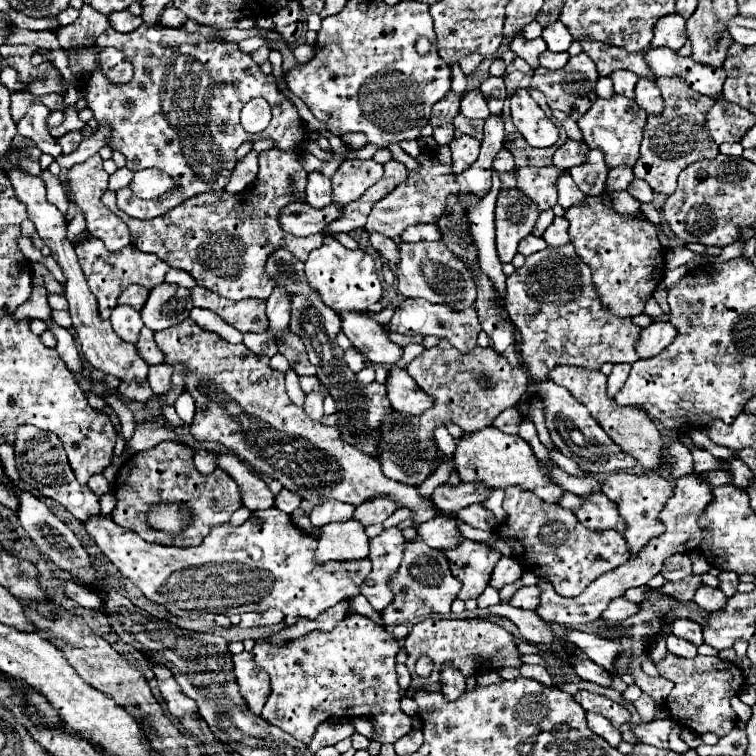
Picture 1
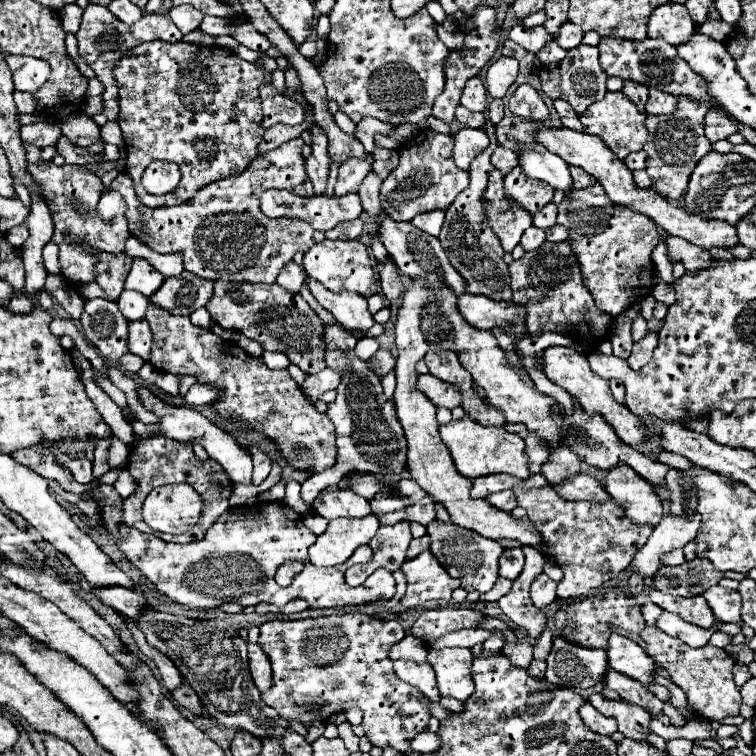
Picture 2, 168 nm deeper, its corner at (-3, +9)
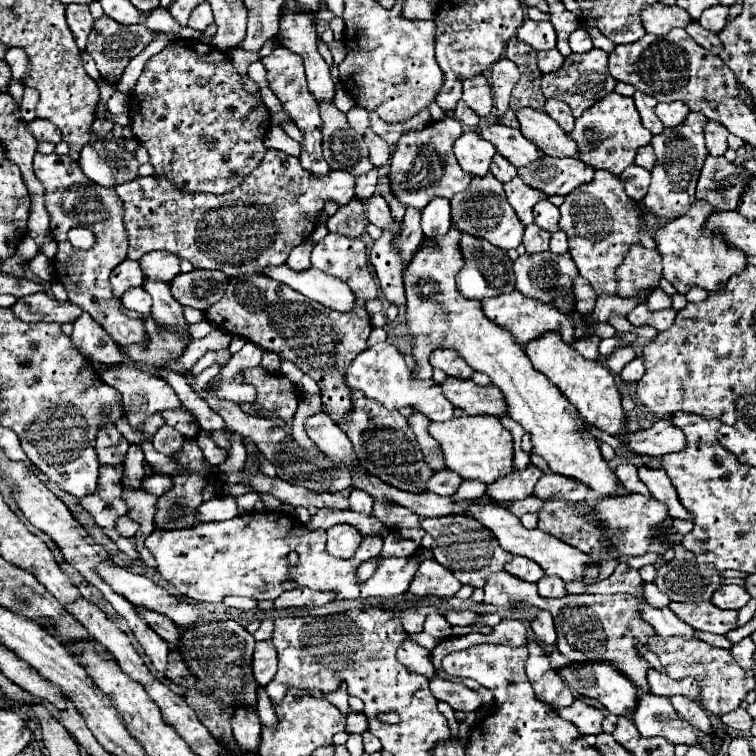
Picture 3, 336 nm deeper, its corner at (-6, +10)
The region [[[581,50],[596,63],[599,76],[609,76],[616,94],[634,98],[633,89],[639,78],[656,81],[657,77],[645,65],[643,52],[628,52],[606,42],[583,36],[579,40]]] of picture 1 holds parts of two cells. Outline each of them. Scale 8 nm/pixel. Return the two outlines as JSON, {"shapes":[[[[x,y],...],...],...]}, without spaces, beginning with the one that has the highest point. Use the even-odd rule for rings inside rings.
{"shapes":[[[[583,36],[579,40],[581,50],[596,63],[599,76],[609,76],[612,71],[631,70],[639,78],[656,81],[657,77],[645,65],[643,52],[628,52],[617,46],[609,46],[606,42]]],[[[616,70],[609,74],[613,81],[613,90],[616,94],[625,96],[626,98],[634,98],[633,89],[638,82],[639,77],[631,70]]]]}

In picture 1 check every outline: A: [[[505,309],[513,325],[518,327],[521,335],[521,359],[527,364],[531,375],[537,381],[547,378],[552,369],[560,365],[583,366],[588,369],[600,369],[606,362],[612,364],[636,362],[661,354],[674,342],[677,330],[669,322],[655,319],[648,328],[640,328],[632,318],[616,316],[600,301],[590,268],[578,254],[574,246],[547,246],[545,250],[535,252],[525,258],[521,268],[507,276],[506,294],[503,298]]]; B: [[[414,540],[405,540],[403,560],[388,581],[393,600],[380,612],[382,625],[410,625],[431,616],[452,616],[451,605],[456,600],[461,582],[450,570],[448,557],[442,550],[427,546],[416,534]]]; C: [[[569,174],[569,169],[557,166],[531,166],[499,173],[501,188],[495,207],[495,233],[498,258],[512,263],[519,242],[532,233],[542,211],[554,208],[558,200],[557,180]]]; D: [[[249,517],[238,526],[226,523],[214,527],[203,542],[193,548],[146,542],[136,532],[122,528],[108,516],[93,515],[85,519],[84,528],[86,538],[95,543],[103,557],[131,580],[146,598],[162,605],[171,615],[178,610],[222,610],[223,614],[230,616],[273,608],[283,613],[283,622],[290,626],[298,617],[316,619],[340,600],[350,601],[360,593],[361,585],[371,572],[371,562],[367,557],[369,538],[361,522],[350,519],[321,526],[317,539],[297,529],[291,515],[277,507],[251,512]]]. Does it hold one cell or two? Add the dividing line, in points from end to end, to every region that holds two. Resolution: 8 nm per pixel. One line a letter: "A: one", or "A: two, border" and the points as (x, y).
A: two, border (643, 329), (639, 333), (639, 340), (636, 345), (639, 358)
B: one
C: two, border (517, 169), (515, 185), (537, 205), (540, 212)
D: two, border (317, 539), (314, 557), (320, 562), (327, 560), (358, 560), (366, 557)

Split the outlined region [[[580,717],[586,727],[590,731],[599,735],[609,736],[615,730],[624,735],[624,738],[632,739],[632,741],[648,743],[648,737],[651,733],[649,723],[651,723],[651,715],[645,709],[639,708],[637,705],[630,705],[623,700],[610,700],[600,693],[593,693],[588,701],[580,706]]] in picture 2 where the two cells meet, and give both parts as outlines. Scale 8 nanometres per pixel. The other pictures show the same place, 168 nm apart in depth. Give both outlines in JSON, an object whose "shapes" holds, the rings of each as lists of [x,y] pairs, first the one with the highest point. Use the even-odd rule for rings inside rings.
{"shapes":[[[[593,693],[587,701],[605,717],[616,721],[616,731],[632,741],[648,743],[651,733],[649,723],[651,715],[637,705],[630,705],[623,700],[610,700],[600,693]]],[[[586,702],[580,706],[580,717],[590,731],[599,735],[609,736],[616,730],[616,721],[599,713],[591,703]]]]}

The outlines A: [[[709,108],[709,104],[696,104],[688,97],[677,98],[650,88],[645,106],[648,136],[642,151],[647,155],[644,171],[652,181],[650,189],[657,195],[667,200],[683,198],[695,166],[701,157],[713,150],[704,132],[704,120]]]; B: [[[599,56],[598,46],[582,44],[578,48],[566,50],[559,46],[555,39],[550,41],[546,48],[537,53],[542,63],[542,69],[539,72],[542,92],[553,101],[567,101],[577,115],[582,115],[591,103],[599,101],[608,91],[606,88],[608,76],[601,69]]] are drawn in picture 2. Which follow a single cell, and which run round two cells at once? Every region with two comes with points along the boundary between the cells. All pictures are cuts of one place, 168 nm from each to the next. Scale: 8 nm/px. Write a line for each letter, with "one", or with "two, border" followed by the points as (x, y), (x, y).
A: two, border (678, 98), (673, 112), (669, 114), (648, 115)
B: two, border (567, 50), (565, 56), (560, 60), (542, 66)

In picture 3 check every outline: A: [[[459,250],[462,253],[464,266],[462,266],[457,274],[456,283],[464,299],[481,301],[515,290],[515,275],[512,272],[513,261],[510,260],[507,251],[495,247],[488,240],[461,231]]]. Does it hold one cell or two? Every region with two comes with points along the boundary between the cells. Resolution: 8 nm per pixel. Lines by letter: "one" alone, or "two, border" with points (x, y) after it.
A: one

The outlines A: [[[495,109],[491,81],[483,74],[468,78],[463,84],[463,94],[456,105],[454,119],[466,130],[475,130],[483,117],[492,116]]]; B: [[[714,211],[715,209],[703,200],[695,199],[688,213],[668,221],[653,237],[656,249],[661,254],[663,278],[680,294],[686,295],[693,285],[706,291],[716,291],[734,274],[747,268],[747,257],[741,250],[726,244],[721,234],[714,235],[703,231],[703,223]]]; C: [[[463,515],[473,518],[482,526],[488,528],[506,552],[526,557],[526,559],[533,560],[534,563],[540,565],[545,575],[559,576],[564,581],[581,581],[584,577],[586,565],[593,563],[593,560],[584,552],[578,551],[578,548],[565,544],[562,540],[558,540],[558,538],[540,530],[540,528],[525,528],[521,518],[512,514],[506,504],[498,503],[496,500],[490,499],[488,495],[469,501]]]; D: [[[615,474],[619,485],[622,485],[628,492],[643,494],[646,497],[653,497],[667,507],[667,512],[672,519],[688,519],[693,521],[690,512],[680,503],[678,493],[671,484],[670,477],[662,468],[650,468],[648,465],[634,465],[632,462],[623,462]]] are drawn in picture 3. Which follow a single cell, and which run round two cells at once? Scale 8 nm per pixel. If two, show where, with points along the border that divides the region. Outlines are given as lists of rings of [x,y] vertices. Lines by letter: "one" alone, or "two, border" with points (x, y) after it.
A: two, border (461, 98), (470, 108), (480, 118)
B: one
C: one
D: two, border (638, 466), (636, 468), (637, 476), (651, 496)

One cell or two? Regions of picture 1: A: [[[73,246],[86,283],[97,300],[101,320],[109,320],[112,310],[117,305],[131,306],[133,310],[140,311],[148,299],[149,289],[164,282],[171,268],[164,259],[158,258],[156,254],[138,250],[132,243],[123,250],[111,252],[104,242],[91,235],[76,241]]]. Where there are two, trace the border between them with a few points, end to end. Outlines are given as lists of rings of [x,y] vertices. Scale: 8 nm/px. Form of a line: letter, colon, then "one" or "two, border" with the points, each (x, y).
A: two, border (149, 288), (139, 284), (129, 285), (117, 297), (117, 304)

